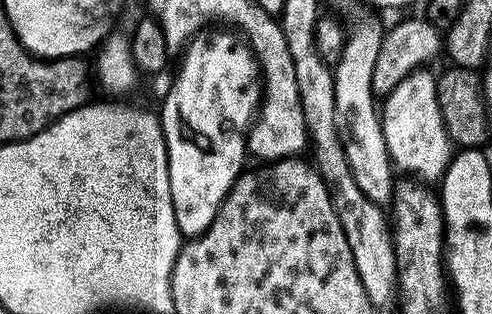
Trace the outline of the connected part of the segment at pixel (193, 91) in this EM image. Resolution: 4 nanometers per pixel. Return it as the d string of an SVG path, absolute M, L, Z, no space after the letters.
M205 29L199 35L192 36L179 56L180 68L164 95L164 104L158 107L160 128L164 130L164 140L168 150L168 172L170 173L170 193L174 205L174 217L178 221L181 236L195 237L200 235L214 221L228 190L236 184L246 164L245 135L210 135L210 113L206 117L204 105L212 105L212 97L218 91L224 91L224 85L232 81L232 77L240 75L240 69L248 69L248 57L252 48L239 34L228 29Z

